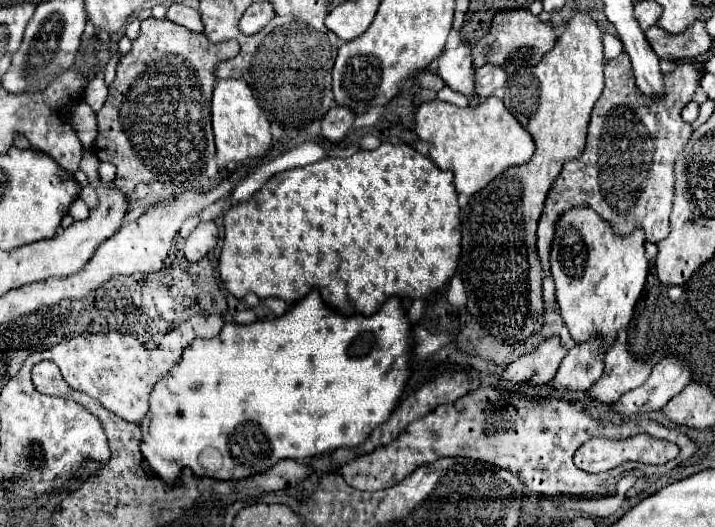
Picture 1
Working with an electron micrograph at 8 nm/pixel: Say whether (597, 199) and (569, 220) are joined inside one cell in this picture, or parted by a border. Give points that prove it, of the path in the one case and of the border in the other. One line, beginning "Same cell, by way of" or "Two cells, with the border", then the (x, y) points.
Two cells, with the border (554, 233), (554, 225), (557, 218), (565, 210), (573, 206), (589, 205), (604, 219)

